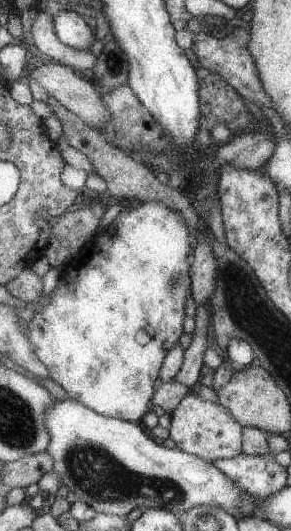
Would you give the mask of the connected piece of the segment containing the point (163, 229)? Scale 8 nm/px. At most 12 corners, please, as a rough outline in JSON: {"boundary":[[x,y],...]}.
{"boundary":[[124,206],[26,323],[53,381],[141,421],[183,333],[191,232]]}

